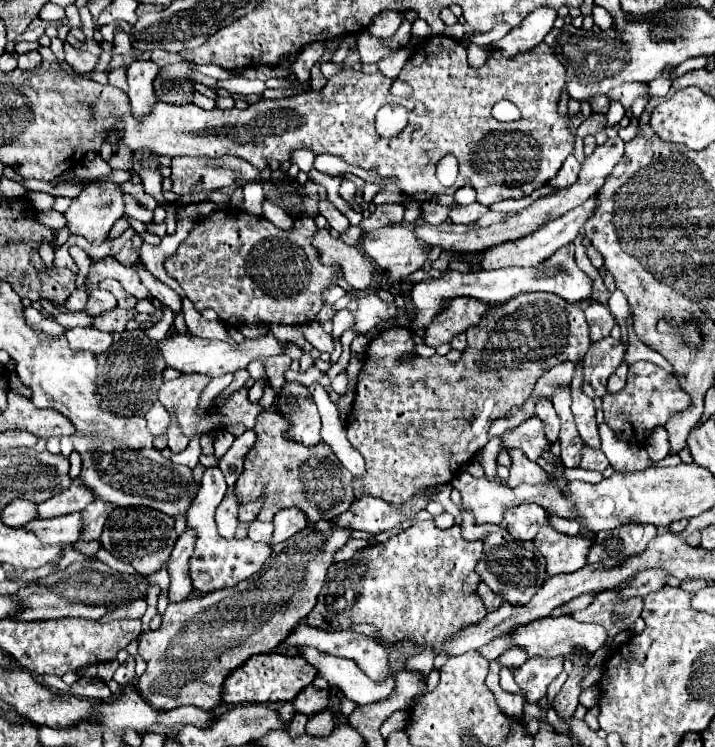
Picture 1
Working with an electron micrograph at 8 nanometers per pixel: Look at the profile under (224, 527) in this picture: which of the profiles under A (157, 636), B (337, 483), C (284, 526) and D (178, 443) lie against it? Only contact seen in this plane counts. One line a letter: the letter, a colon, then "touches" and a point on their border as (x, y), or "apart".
A: apart
B: touches (236, 496)
C: apart
D: apart

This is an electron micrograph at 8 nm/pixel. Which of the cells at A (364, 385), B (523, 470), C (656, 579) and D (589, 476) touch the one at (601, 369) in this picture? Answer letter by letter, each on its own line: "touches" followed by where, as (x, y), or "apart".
A: touches (586, 351)
B: apart
C: apart
D: apart

